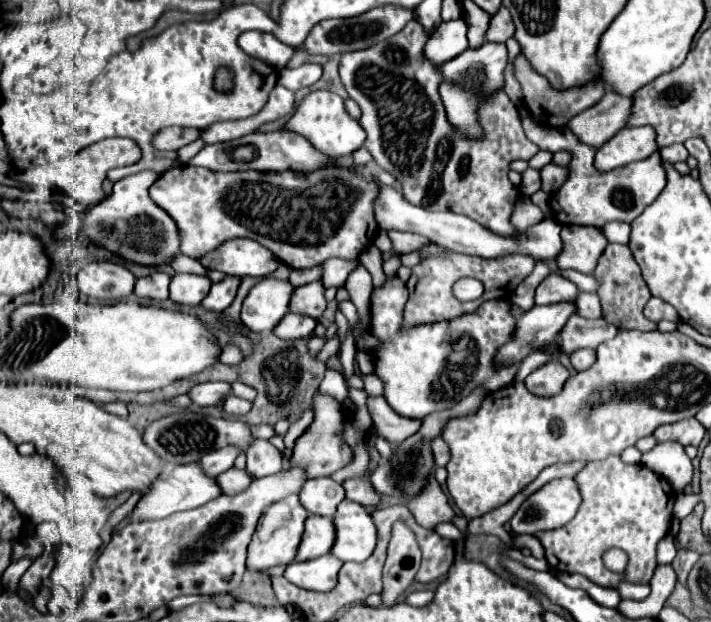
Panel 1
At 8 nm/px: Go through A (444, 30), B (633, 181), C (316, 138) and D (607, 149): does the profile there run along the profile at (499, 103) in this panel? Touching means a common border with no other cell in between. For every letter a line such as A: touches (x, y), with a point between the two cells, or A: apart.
A: touches (426, 56)
B: touches (523, 130)
C: touches (364, 131)
D: apart

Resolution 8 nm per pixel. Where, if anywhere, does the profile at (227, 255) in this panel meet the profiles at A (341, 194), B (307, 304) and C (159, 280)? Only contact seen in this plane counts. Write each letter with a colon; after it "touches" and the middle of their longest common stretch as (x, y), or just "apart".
A: touches (249, 238)
B: apart
C: apart

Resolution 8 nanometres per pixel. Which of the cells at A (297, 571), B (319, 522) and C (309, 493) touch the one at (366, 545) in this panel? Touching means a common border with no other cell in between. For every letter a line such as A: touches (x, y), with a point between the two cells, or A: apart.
A: touches (337, 556)
B: touches (335, 533)
C: touches (337, 507)

